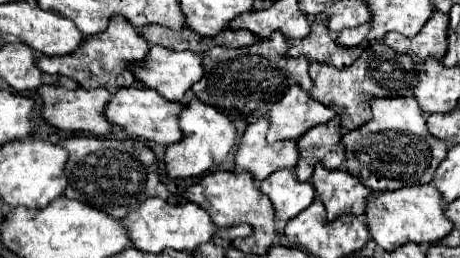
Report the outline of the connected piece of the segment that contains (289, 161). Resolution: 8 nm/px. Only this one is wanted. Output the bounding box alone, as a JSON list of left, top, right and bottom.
[235,119,299,181]

